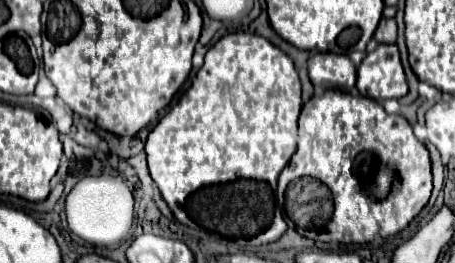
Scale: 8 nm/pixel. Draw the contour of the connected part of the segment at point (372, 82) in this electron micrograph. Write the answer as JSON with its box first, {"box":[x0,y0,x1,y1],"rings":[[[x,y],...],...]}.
{"box":[357,45,407,101],"rings":[[[379,45],[357,69],[357,89],[361,95],[385,101],[407,95],[407,81],[397,45]]]}

